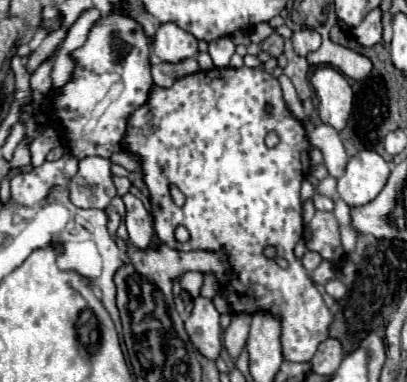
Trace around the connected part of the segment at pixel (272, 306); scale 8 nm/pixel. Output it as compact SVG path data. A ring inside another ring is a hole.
M212 68L208 72L198 72L198 74L192 74L192 76L184 76L180 80L174 82L174 86L170 88L156 88L152 86L150 94L148 94L148 100L142 108L138 108L132 116L130 116L130 122L128 122L128 130L122 138L122 148L134 152L140 160L142 160L142 172L144 172L144 180L148 184L148 190L150 190L150 198L154 202L152 206L152 216L154 216L154 230L158 234L158 238L168 246L168 248L174 248L174 250L218 250L218 248L224 248L230 256L230 266L234 268L234 276L230 278L230 282L222 288L224 296L228 298L230 306L232 306L232 312L234 314L240 314L240 312L256 312L256 310L268 310L268 312L274 312L274 316L282 316L282 354L284 354L284 360L290 360L290 362L308 362L312 360L316 348L320 342L324 342L330 334L328 334L328 328L332 324L332 312L328 310L328 306L324 304L320 292L316 290L314 282L310 280L310 276L306 274L306 270L302 268L302 262L294 256L294 246L296 242L300 240L300 234L302 234L302 228L304 228L304 222L302 222L302 200L300 200L300 184L310 168L310 156L308 156L308 148L310 148L310 142L306 138L306 130L302 126L300 120L296 120L290 110L286 108L284 100L282 100L282 90L280 90L280 82L260 70L260 68ZM266 104L272 106L272 112L268 114L266 112ZM268 132L276 132L280 136L280 142L276 144L276 148L268 148L264 138ZM170 184L176 184L180 188L180 192L186 196L186 204L184 206L176 206L172 202L172 196L168 192L168 186ZM176 226L186 226L186 230L190 232L190 240L188 242L176 242L174 238L174 230ZM266 246L272 246L276 248L276 256L286 260L286 266L280 266L276 260L272 258L266 258L264 256L264 250Z

